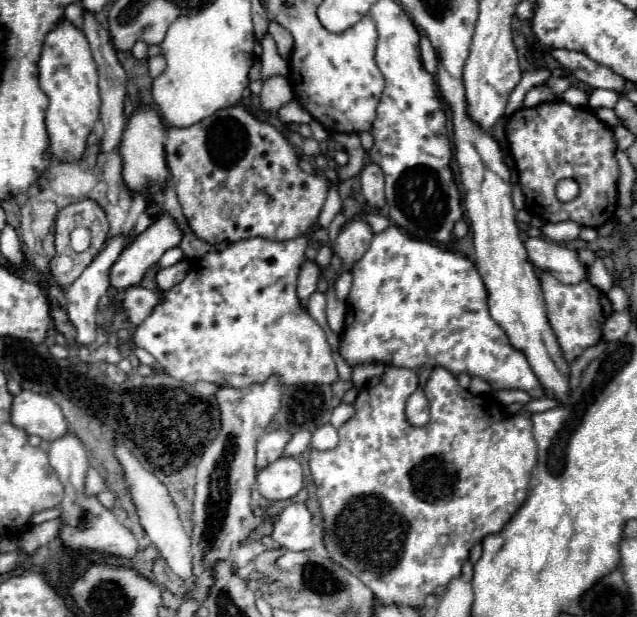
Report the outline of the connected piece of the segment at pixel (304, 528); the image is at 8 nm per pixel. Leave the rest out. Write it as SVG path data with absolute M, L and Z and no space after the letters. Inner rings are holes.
M292 503L274 517L272 539L280 547L304 551L312 549L314 541L322 541L322 529L312 527L312 515L304 503Z

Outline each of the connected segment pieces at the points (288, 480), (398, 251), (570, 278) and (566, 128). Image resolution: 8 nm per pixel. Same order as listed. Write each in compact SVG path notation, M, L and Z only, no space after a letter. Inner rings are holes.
M282 457L256 473L258 491L268 501L292 499L304 483L302 465L294 457Z
M390 225L386 231L376 233L364 257L352 269L354 283L348 295L348 313L344 335L340 337L340 355L350 365L358 363L392 364L399 367L420 367L420 385L426 383L432 367L440 365L450 369L454 375L462 371L472 377L482 377L494 391L500 389L522 389L530 397L544 397L540 383L534 377L524 353L516 351L506 333L494 323L486 305L484 283L474 269L472 261L460 253L442 249L428 241L416 241L402 233L400 227Z
M528 237L524 241L524 249L528 253L528 261L550 275L554 275L562 283L580 283L582 277L588 275L588 269L582 267L574 249L566 245L552 243L542 237Z
M548 101L532 109L518 109L506 119L506 141L510 145L510 155L514 159L516 171L518 171L518 183L522 187L522 193L526 197L526 211L530 215L538 215L544 221L576 221L578 225L594 227L598 229L606 221L610 221L616 213L618 207L618 191L616 191L616 181L618 181L618 165L614 159L616 143L612 129L608 129L592 109L588 107L572 107L562 101ZM560 179L574 179L580 185L580 193L576 199L562 203L556 199L556 183Z

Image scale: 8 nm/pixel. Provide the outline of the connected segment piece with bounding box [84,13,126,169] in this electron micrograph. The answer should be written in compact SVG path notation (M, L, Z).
M84 13L84 35L90 43L90 49L92 55L94 55L94 61L98 65L98 73L100 73L100 99L102 99L102 107L100 107L100 121L102 121L102 127L104 127L104 133L102 133L102 141L100 141L100 153L98 153L98 159L96 159L96 167L102 169L104 163L106 163L106 155L110 151L114 151L118 145L120 145L120 139L122 139L122 131L124 131L124 125L126 125L126 117L124 117L124 97L126 97L126 73L122 69L122 65L118 63L118 57L116 57L116 51L114 47L110 45L110 37L108 37L108 31L96 21L96 17L92 13Z

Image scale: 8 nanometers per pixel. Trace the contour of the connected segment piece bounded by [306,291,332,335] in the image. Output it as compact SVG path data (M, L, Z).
M320 291L312 293L312 297L308 299L308 307L306 307L306 309L308 309L310 317L312 317L314 321L318 321L320 327L326 329L328 335L330 335L332 331L328 329L328 323L326 323L326 295L322 295Z

